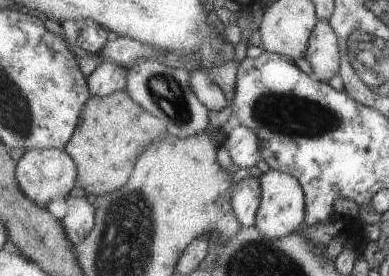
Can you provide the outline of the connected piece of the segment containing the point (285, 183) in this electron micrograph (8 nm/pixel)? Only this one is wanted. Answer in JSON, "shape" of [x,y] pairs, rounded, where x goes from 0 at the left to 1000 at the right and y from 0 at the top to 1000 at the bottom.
{"shape":[[[697,612],[666,645],[676,707],[661,822],[697,862],[730,862],[784,815],[789,732],[787,699],[771,652],[748,630],[710,612]]]}

